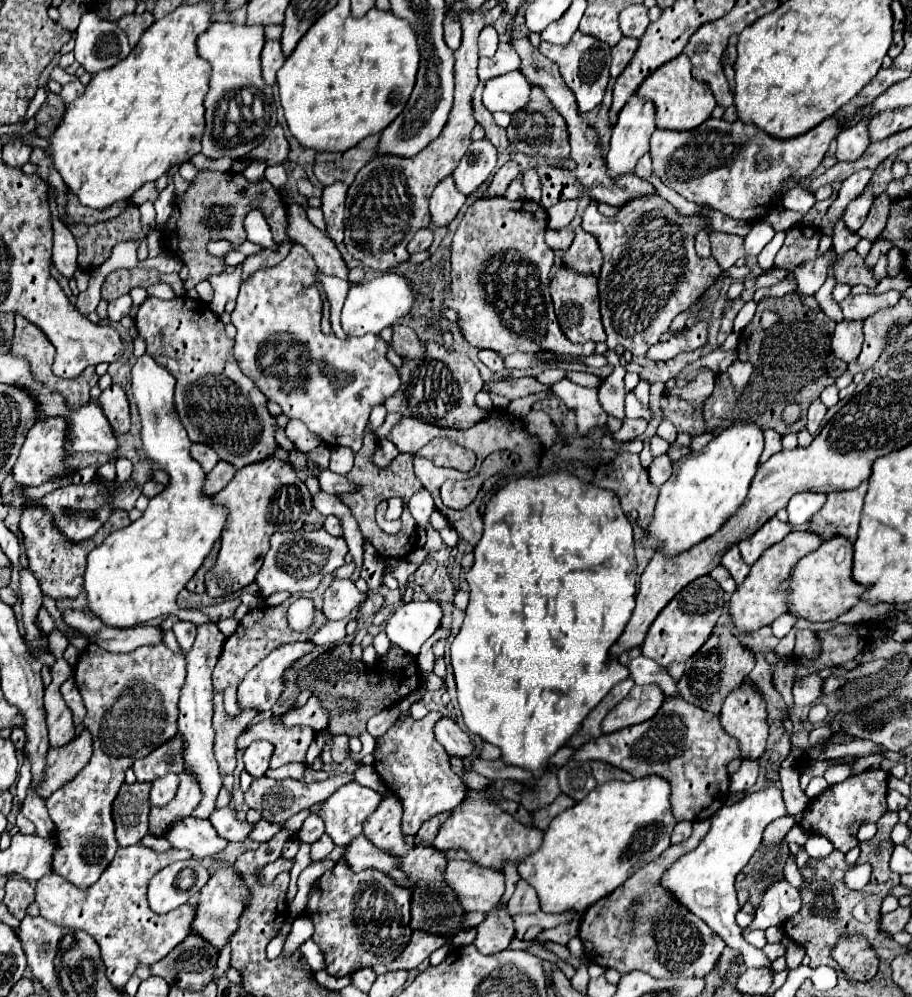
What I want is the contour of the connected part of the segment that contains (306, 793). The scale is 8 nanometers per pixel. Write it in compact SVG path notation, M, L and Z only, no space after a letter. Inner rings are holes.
M341 772L337 776L331 776L329 780L323 780L323 782L311 782L311 784L305 784L301 780L295 780L295 778L285 778L285 780L273 780L269 776L263 776L263 778L257 778L253 780L251 788L245 792L245 804L249 808L255 808L261 812L261 816L271 822L271 824L283 824L287 822L287 818L291 818L293 814L305 810L305 808L311 808L313 804L317 802L323 802L327 800L339 786L343 786L345 782L351 782L353 780L353 774L347 774L347 772Z

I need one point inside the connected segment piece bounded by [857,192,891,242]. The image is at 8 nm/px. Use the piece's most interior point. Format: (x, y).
(877, 218)

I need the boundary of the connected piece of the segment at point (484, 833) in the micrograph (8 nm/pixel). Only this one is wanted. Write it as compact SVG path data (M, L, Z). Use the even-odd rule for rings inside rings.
M475 790L467 792L465 800L459 804L459 808L453 810L449 820L443 822L437 838L433 840L433 846L437 846L437 848L461 848L473 858L475 864L493 868L499 872L509 862L517 866L523 858L531 856L541 844L543 844L541 830L523 826L511 814L503 812L499 806L479 798L479 794Z

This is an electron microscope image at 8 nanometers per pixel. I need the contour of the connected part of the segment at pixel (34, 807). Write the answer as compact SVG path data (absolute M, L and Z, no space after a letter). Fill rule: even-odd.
M31 790L27 792L27 798L25 798L25 802L23 802L23 814L35 824L39 836L51 838L51 836L55 834L55 830L53 830L53 822L51 822L49 814L47 814L47 806L45 806L45 802L43 802L37 794L33 794Z

